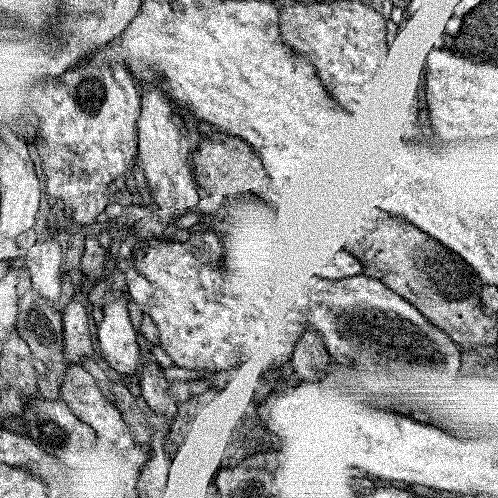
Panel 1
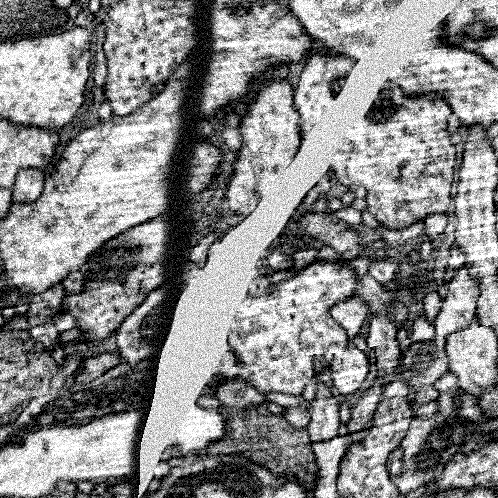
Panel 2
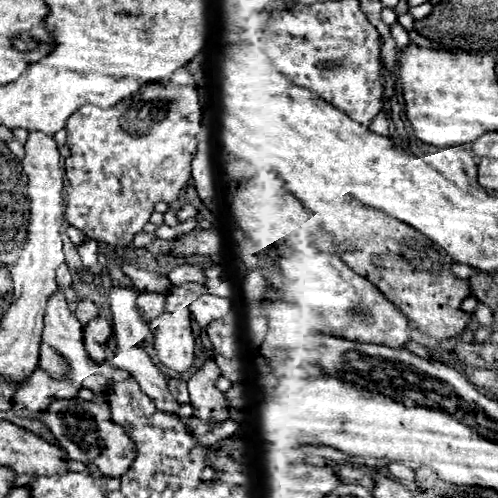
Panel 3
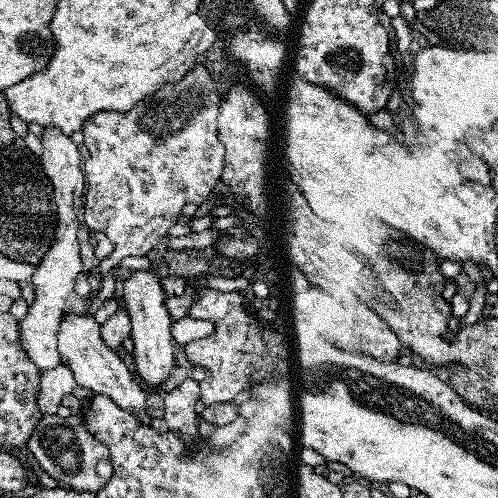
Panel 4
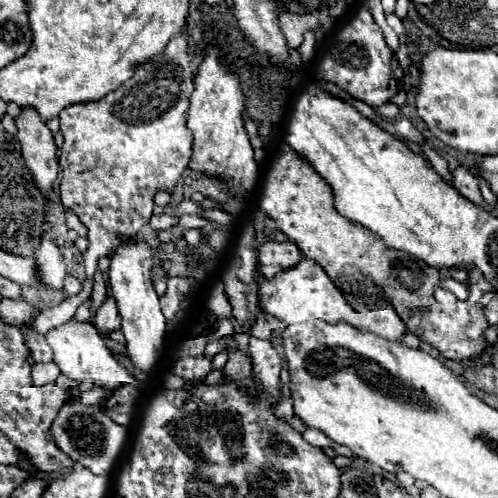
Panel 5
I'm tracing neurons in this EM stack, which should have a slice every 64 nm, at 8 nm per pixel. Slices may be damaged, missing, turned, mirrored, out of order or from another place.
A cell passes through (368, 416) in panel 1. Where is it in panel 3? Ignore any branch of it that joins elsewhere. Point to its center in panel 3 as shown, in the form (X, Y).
(385, 404)

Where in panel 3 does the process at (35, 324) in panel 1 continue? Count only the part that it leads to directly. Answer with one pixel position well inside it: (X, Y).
(50, 361)

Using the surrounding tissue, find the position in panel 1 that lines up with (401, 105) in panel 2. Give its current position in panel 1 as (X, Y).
(67, 93)

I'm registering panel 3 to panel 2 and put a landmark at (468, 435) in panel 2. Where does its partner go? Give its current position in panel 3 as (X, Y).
(49, 424)

